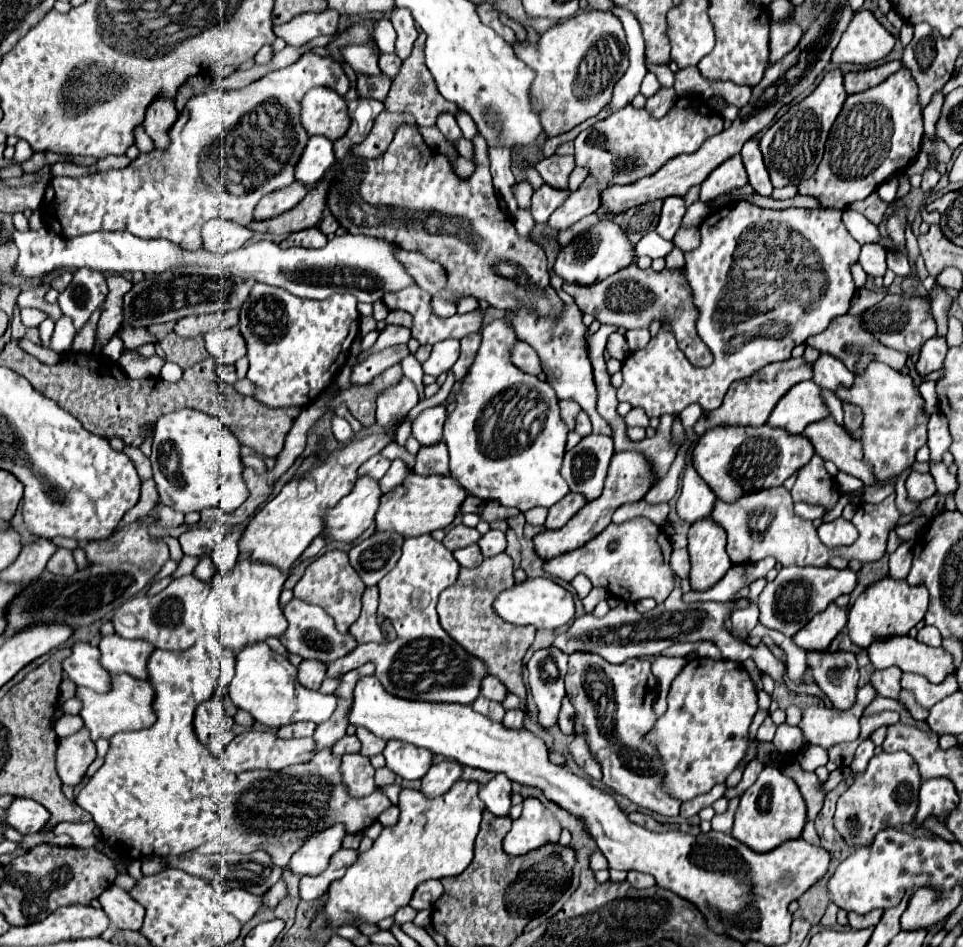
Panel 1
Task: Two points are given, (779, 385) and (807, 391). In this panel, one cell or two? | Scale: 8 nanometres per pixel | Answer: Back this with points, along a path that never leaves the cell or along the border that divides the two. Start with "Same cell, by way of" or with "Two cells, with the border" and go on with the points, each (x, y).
Two cells, with the border (766, 424), (775, 405), (779, 402), (779, 399), (782, 399), (789, 392), (789, 389), (794, 388), (800, 382), (812, 380)

